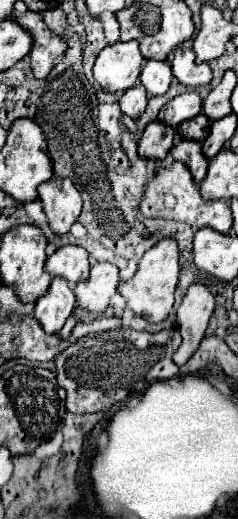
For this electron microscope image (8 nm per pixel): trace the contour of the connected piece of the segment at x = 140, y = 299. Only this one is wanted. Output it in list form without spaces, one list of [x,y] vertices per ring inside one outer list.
[[[160,239],[152,249],[148,249],[144,253],[144,257],[140,259],[140,265],[138,265],[138,271],[132,279],[124,281],[118,285],[118,291],[120,295],[126,299],[128,307],[148,319],[150,323],[160,323],[168,317],[168,313],[172,311],[172,305],[174,305],[174,289],[178,285],[178,243],[176,239]]]

